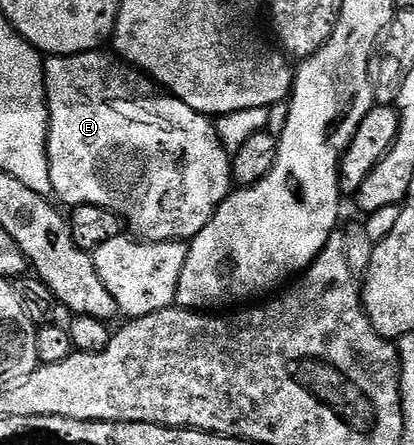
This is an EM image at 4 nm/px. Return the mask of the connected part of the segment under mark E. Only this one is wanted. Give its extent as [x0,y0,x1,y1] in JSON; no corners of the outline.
[44,49,234,243]

